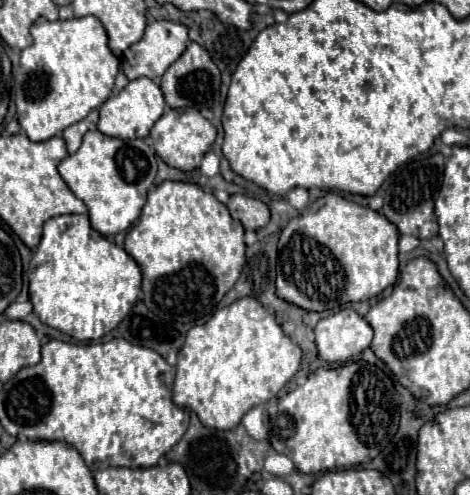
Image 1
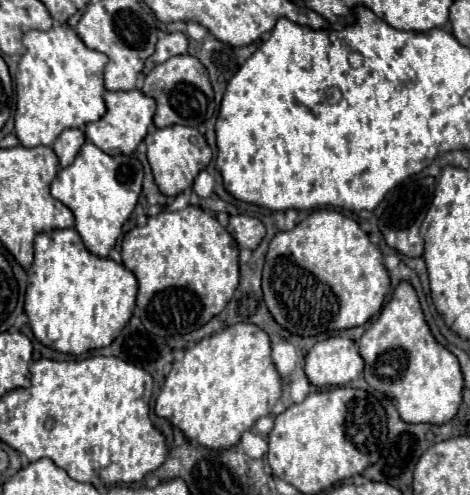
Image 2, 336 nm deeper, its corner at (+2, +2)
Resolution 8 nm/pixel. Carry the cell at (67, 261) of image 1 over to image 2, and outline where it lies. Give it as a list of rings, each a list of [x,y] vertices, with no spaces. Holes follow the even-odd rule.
[[[56,228],[42,232],[34,240],[34,262],[28,270],[28,290],[24,312],[32,326],[34,336],[44,344],[64,354],[84,354],[94,348],[110,346],[110,342],[122,332],[136,306],[136,278],[134,274],[110,258],[98,258],[90,254],[74,228]]]

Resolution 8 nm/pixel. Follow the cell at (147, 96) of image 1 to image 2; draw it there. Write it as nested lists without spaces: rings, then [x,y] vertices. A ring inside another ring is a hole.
[[[132,88],[132,90],[118,90],[118,92],[106,92],[104,94],[106,102],[106,114],[98,122],[86,124],[86,138],[96,144],[102,152],[108,154],[132,154],[136,146],[144,140],[148,126],[152,124],[156,102],[150,96],[144,96],[142,90]]]

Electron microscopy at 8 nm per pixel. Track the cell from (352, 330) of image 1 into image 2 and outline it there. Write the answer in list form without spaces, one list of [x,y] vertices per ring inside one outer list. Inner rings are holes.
[[[330,336],[326,340],[316,342],[304,364],[304,372],[308,380],[318,388],[330,388],[330,386],[346,386],[350,380],[362,376],[364,370],[364,358],[358,352],[358,344],[346,336]]]

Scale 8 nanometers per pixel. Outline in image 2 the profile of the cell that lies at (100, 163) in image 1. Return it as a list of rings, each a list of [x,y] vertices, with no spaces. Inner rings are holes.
[[[86,142],[80,148],[68,168],[58,170],[56,178],[52,180],[52,196],[74,212],[76,230],[94,256],[106,258],[110,248],[116,244],[124,222],[136,208],[142,190],[142,176],[142,164],[134,154],[110,156],[96,148],[92,142]]]

